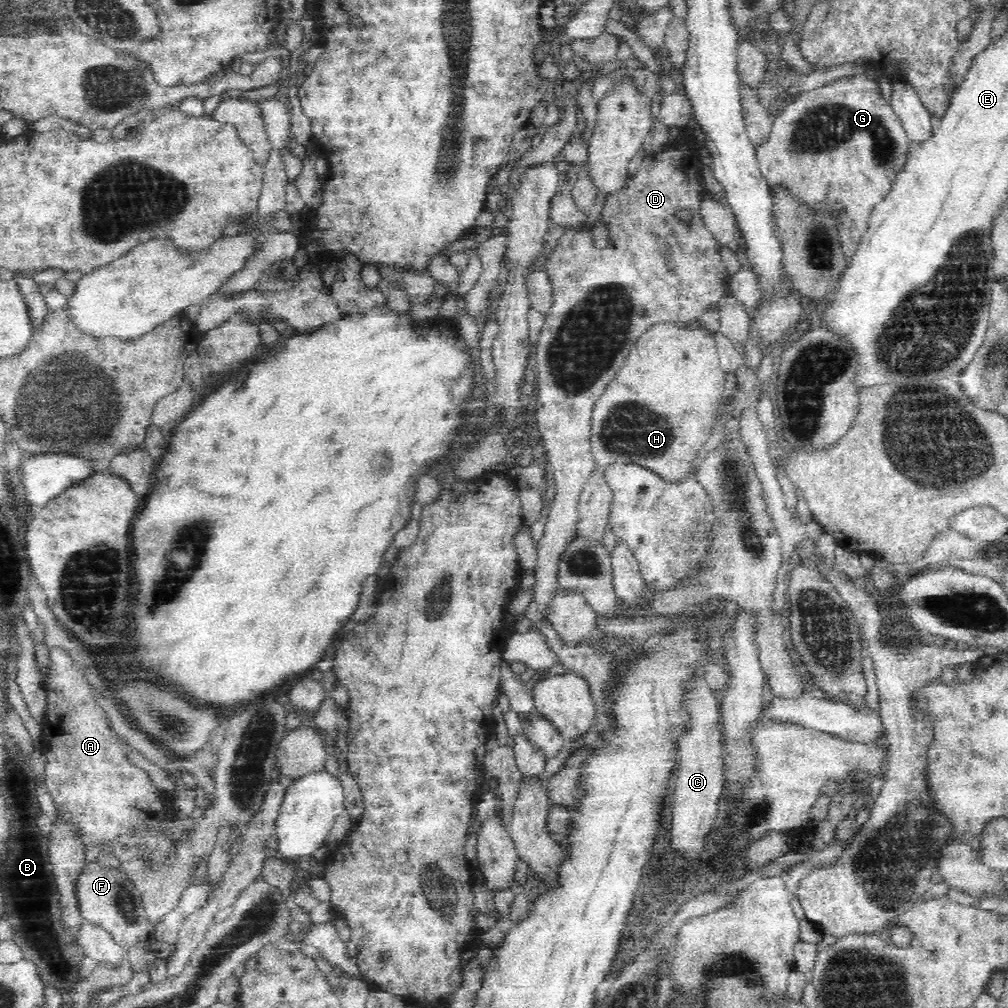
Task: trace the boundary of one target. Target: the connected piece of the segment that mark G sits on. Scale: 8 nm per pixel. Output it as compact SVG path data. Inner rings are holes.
M864 73L839 77L814 90L803 91L795 102L783 100L781 107L782 112L772 121L768 136L755 146L759 171L770 190L784 183L803 204L811 208L822 208L827 204L840 220L842 250L845 256L852 256L860 236L868 228L870 212L888 196L897 172L904 168L910 152L905 128L888 100L882 96L878 82Z

